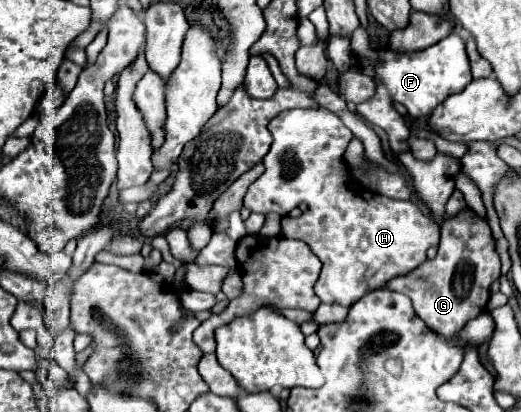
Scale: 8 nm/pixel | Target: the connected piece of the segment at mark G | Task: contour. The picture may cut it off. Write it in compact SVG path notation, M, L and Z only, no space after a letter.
M470 207L458 215L444 219L440 227L440 249L434 259L428 259L416 271L392 279L386 287L410 297L416 315L430 327L446 337L452 337L458 327L486 309L490 285L500 277L500 255L496 239L488 223Z

